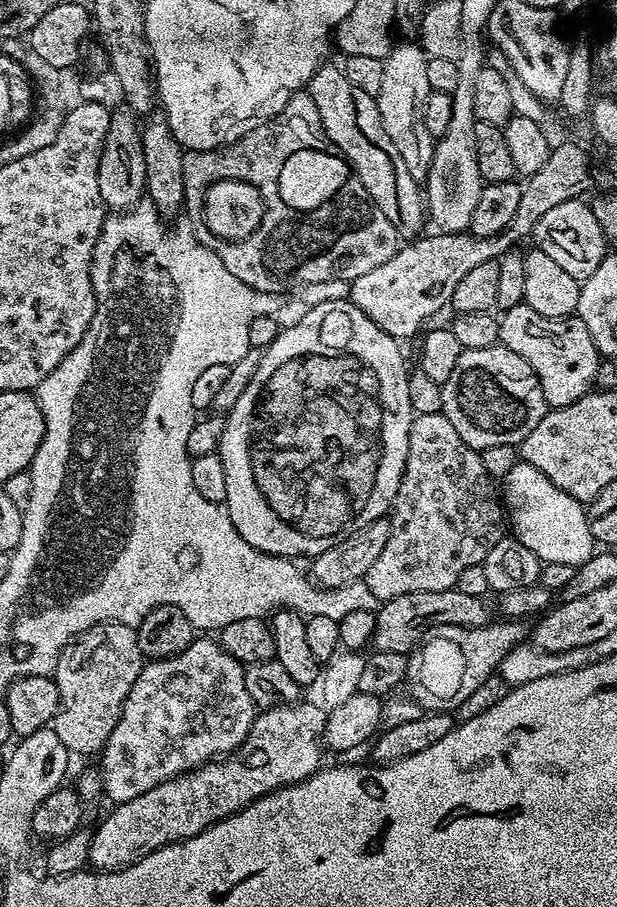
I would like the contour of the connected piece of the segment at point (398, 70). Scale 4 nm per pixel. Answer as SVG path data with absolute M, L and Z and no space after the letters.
M400 43L383 60L382 90L375 96L376 105L382 114L382 126L386 126L386 134L390 134L390 142L394 142L394 146L398 146L398 154L402 154L402 162L406 162L413 176L424 178L428 175L428 167L436 149L430 130L426 130L423 109L432 91L430 81L426 78L429 56L419 43Z

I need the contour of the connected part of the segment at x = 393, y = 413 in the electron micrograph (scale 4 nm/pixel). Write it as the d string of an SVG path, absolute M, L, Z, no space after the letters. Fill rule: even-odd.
M348 298L343 300L327 300L321 304L311 305L307 310L309 312L301 320L294 321L289 328L288 325L281 327L280 333L274 338L274 342L270 342L267 348L261 351L258 370L254 370L254 378L250 378L250 382L246 386L246 390L242 390L238 402L234 402L234 406L226 413L224 429L222 430L222 438L220 439L218 449L218 455L222 458L222 466L226 469L226 498L224 499L224 504L228 509L230 518L234 522L234 526L240 531L242 538L246 538L246 542L250 542L250 546L254 546L260 552L269 552L272 556L287 556L289 558L301 558L300 556L305 556L305 558L314 557L322 550L326 550L330 546L342 542L350 534L362 530L370 522L385 519L389 515L392 505L396 502L398 486L400 485L400 479L406 466L410 426L412 425L412 417L414 415L410 406L410 390L408 389L409 369L407 367L404 368L404 356L400 353L401 345L396 339L390 334L386 334L386 330L382 330L374 322L370 322L370 318L366 318L366 314L362 314L362 310L358 310L358 306L354 306L351 299Z

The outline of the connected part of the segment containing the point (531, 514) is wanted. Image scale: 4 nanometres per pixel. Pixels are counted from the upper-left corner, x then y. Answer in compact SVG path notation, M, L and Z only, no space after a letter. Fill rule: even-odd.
M521 460L504 476L500 490L513 535L532 550L541 563L559 562L576 567L589 560L596 543L590 534L587 509L581 501L558 490L537 467Z

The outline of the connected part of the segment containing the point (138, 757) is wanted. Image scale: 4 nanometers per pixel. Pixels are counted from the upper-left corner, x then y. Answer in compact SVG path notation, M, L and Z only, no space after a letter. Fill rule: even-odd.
M196 638L177 656L148 660L138 674L138 682L130 686L122 714L98 756L103 795L108 795L113 805L130 802L130 798L138 798L170 778L235 752L258 715L258 705L250 698L250 690L246 690L244 669L245 665L239 664L216 638Z

